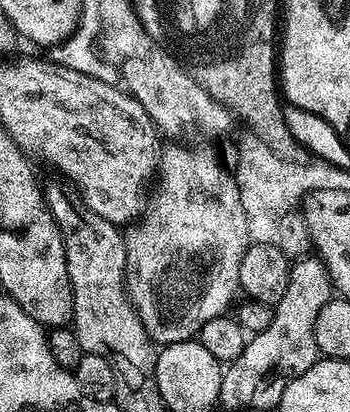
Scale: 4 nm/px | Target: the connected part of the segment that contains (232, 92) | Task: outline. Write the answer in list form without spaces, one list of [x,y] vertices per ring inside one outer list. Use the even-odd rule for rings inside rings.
[[[251,41],[246,45],[248,47],[244,51],[224,57],[220,65],[209,66],[203,71],[199,71],[196,82],[203,83],[203,86],[214,92],[219,99],[226,100],[227,103],[238,107],[239,111],[246,115],[251,123],[254,123],[258,131],[267,135],[265,139],[271,143],[275,151],[282,152],[282,155],[295,161],[297,156],[305,152],[305,148],[294,139],[283,116],[285,107],[281,102],[281,87],[277,82],[276,48],[274,51],[270,42]],[[279,99],[281,104],[279,104]]]

